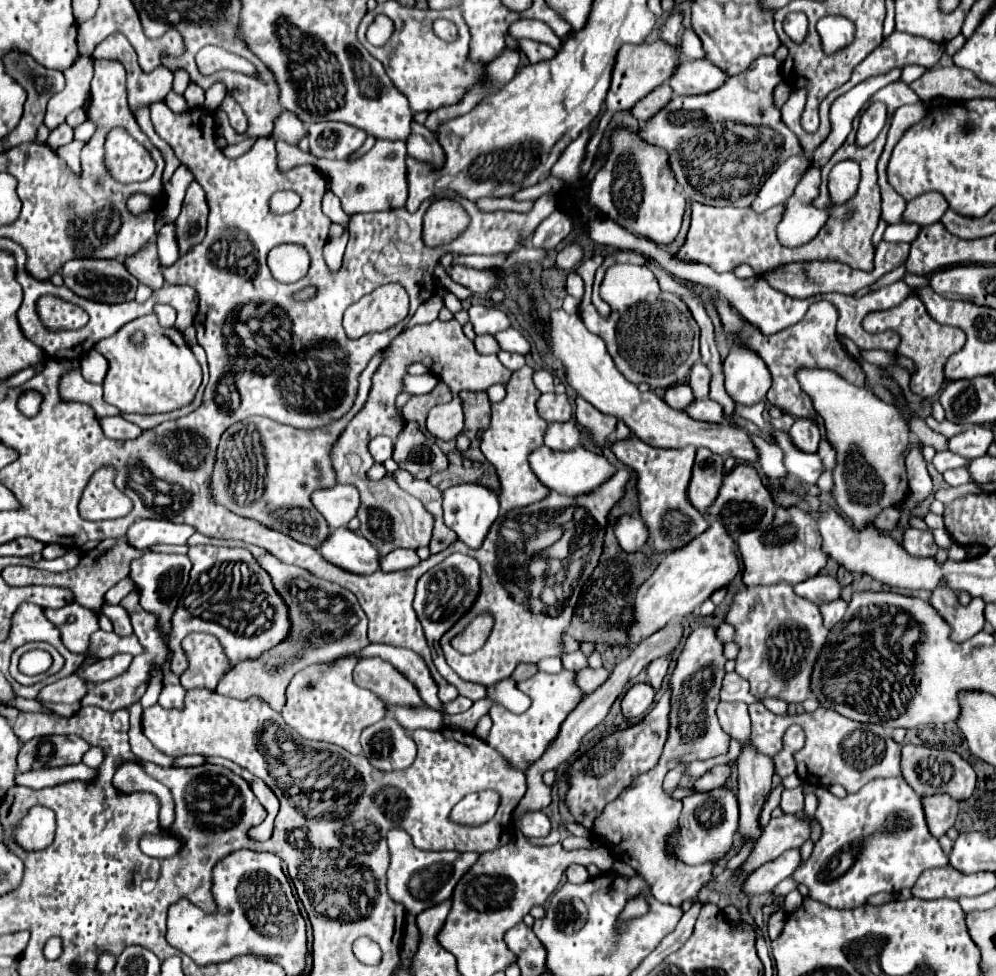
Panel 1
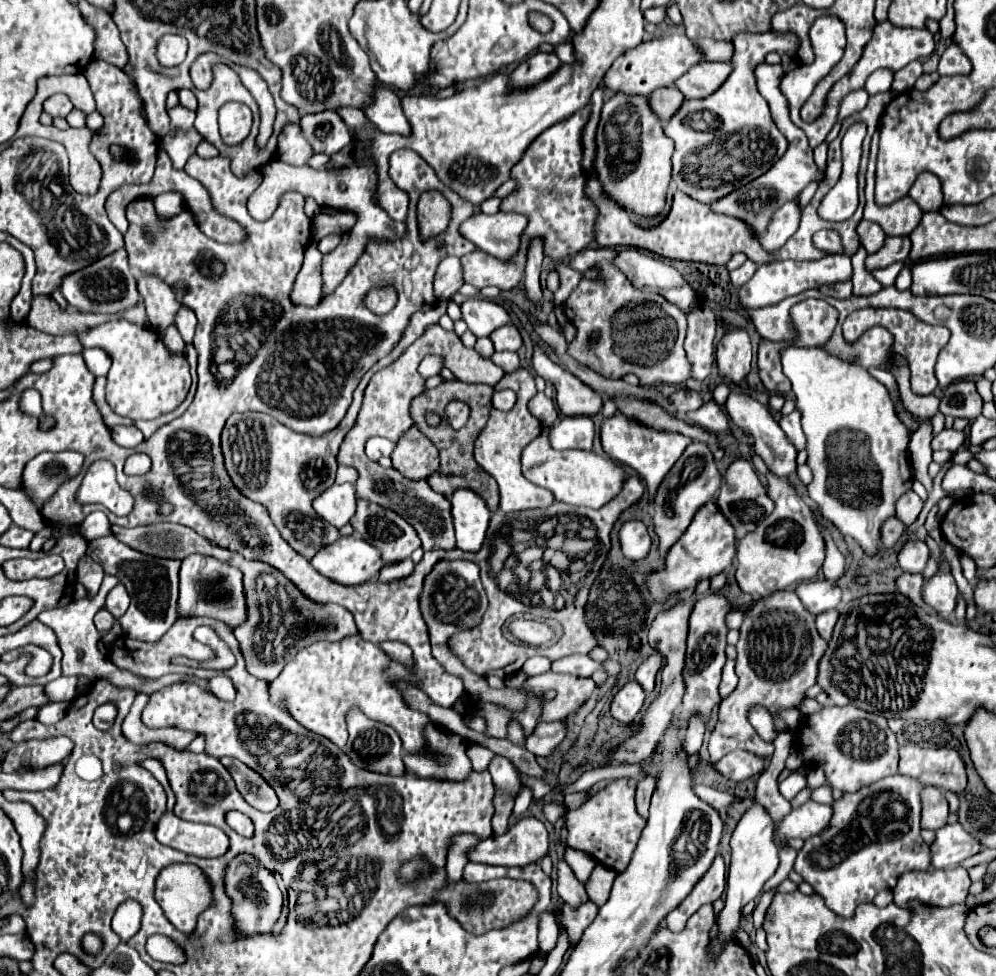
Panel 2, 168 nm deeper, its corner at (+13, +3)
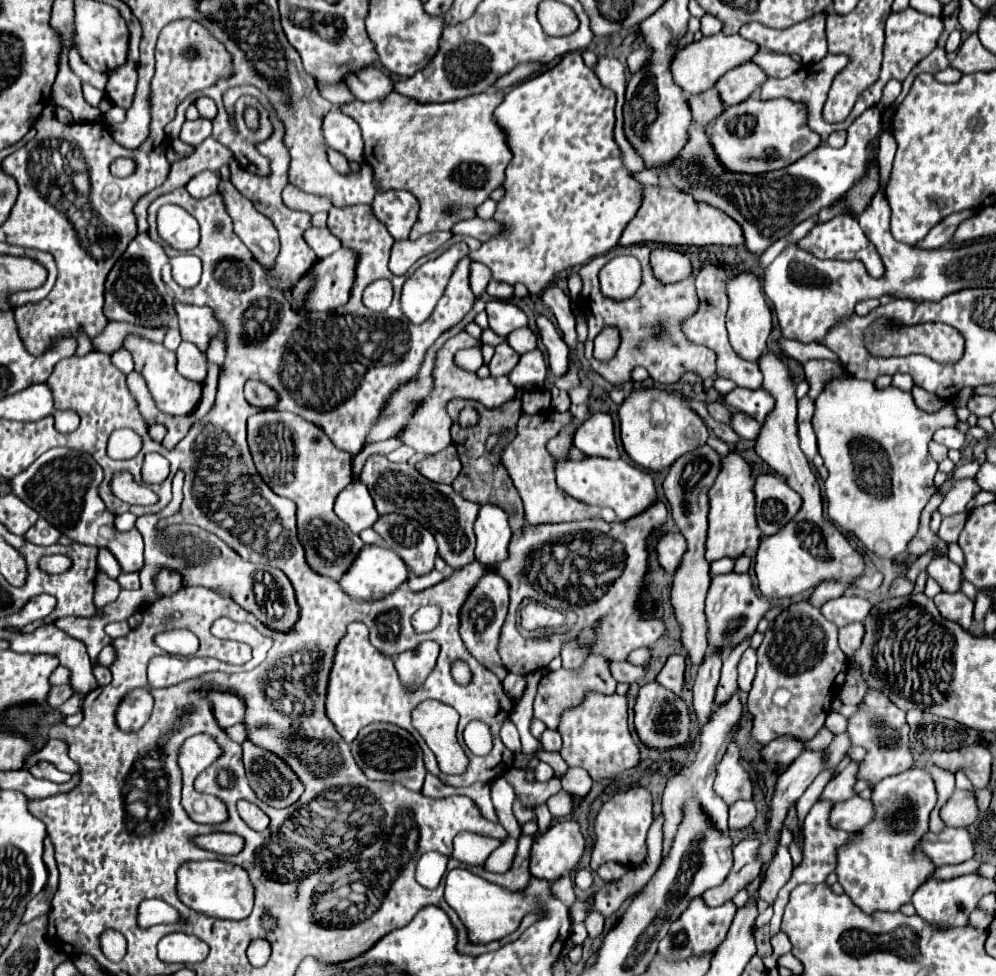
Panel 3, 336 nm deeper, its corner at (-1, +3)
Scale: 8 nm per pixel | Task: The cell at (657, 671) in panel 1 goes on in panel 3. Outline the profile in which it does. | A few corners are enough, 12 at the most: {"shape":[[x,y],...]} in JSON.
{"shape":[[667,658],[657,682],[679,694],[683,688],[685,658]]}

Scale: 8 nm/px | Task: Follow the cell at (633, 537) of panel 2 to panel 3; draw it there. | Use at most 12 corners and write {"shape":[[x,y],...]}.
{"shape":[[661,534],[657,562],[675,572],[687,548],[683,534]]}

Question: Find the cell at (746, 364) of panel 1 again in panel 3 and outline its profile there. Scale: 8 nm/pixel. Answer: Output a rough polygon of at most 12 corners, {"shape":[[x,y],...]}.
{"shape":[[761,280],[727,282],[727,332],[737,356],[759,362],[771,310]]}

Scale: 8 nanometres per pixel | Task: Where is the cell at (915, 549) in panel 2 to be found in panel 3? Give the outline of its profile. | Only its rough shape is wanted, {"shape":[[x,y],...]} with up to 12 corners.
{"shape":[[935,554],[927,574],[945,592],[957,592],[961,568]]}

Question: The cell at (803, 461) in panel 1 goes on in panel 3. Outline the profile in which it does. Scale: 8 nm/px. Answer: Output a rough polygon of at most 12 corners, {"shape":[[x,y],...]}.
{"shape":[[735,388],[725,402],[759,424],[773,408],[773,396],[759,390]]}

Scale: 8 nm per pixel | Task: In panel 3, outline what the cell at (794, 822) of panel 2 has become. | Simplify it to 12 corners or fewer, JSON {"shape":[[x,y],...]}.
{"shape":[[853,796],[831,808],[831,824],[857,832],[871,822],[871,800]]}

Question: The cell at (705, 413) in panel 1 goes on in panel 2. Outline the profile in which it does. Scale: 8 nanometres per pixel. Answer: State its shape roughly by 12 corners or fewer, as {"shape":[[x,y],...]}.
{"shape":[[705,402],[697,412],[685,414],[689,422],[725,432],[729,418],[717,402]]}

